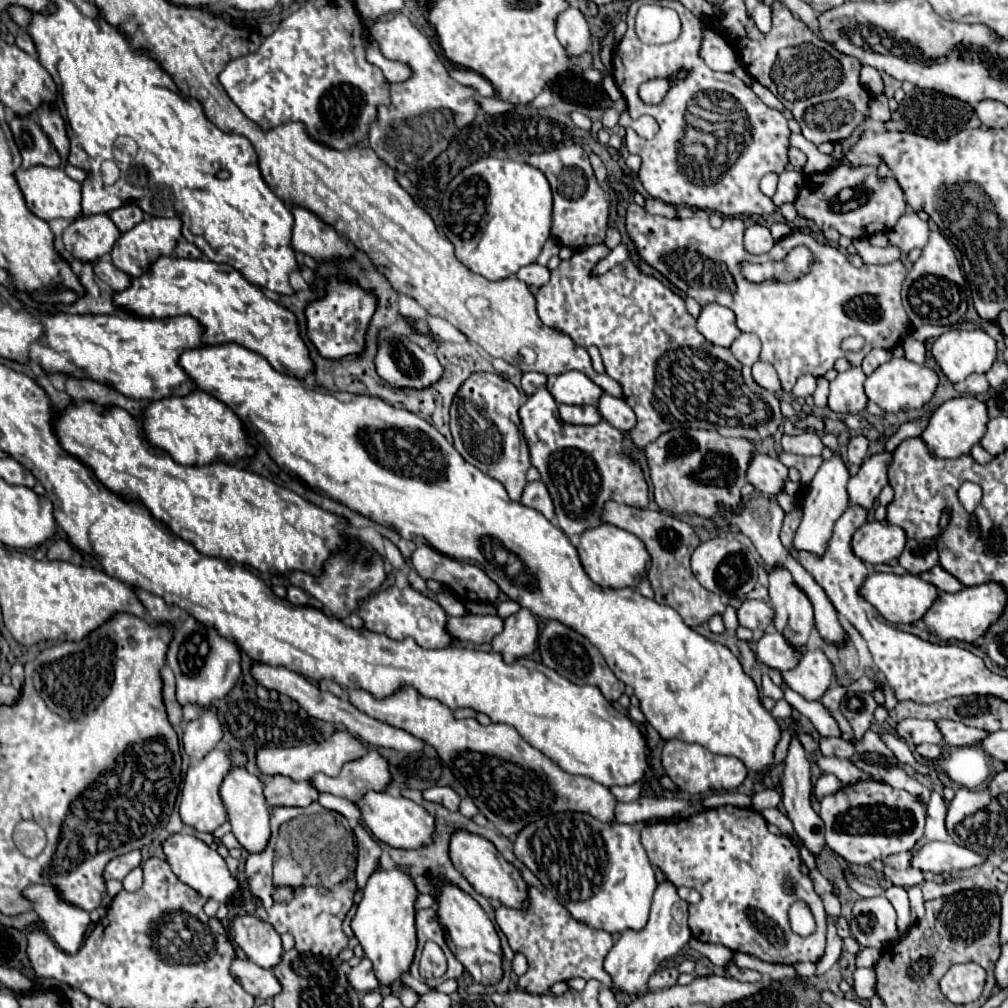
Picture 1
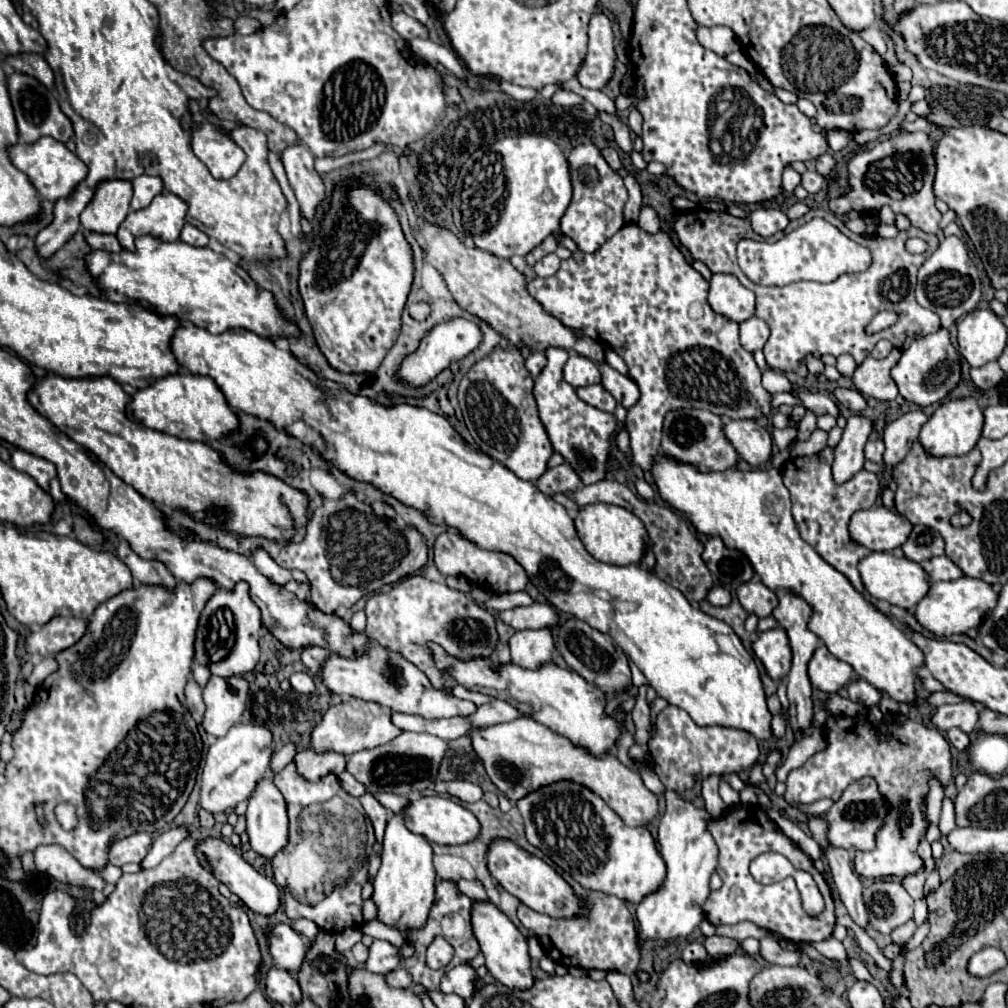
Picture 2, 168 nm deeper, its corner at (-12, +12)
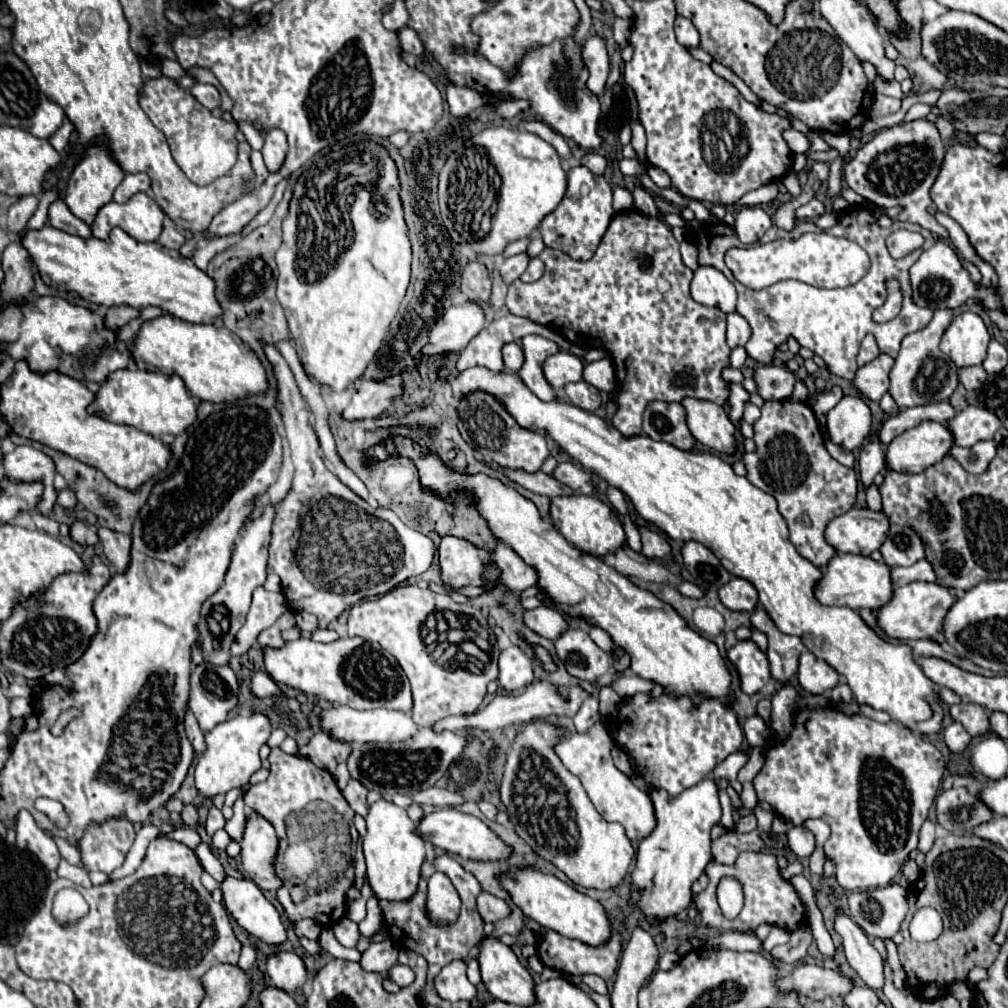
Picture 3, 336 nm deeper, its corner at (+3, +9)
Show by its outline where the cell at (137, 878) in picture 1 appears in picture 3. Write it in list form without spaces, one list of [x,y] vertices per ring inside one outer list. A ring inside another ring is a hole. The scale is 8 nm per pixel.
[[[187,827],[187,829],[175,829],[175,831],[169,833],[167,837],[169,837],[169,839],[175,839],[175,841],[179,841],[179,843],[191,847],[191,849],[195,849],[195,847],[201,843],[199,835],[197,835],[195,829],[191,829],[191,827]]]

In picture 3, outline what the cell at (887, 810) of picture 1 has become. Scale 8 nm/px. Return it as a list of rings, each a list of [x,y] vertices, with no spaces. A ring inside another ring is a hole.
[[[791,827],[787,831],[787,845],[797,857],[809,857],[815,849],[815,837],[805,827]]]

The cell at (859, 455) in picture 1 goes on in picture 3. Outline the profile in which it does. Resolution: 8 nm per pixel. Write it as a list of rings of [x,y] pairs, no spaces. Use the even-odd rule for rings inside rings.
[[[875,441],[867,443],[859,453],[859,475],[861,475],[861,483],[865,489],[869,489],[869,485],[873,483],[873,477],[883,467],[885,467],[885,455],[883,455],[883,449],[879,447],[879,443],[875,443]]]

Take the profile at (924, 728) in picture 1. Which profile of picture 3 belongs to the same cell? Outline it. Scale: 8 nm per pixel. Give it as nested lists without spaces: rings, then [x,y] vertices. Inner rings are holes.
[[[975,703],[953,705],[951,717],[959,721],[973,737],[981,737],[989,733],[989,711],[983,705],[975,705]]]

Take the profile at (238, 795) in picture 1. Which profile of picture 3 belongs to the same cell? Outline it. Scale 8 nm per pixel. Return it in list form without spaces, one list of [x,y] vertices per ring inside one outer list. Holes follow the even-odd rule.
[[[251,813],[241,843],[241,865],[263,891],[277,891],[283,881],[275,873],[277,835],[273,825],[259,813]]]

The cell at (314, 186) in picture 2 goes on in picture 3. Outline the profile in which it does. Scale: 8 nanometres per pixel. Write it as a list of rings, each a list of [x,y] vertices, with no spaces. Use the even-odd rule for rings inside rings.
[[[263,127],[263,139],[265,139],[265,145],[261,149],[263,153],[263,159],[265,159],[265,165],[269,171],[277,171],[281,167],[281,163],[285,161],[285,153],[287,153],[287,137],[281,129],[267,129]]]

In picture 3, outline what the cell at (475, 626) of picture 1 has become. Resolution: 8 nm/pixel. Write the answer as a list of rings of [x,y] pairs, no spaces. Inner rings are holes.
[[[545,605],[537,607],[533,611],[527,611],[525,623],[535,633],[539,633],[541,637],[547,637],[547,639],[553,639],[553,641],[557,637],[561,637],[561,633],[569,627],[567,617],[557,607],[545,607]]]

